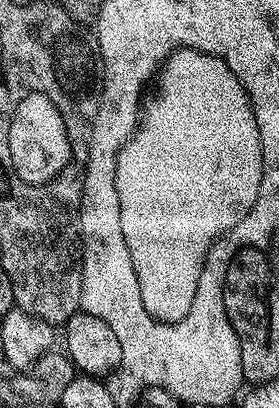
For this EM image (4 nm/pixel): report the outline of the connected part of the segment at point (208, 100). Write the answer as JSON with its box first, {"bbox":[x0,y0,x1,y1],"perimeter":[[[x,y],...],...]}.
{"bbox":[112,49,263,319],"perimeter":[[[184,49],[167,59],[166,71],[167,119],[142,118],[134,135],[116,147],[112,162],[117,163],[117,173],[121,165],[123,177],[131,177],[133,171],[133,187],[137,187],[137,245],[133,253],[143,245],[145,255],[127,255],[127,259],[131,259],[131,275],[135,275],[139,303],[143,303],[147,319],[169,319],[171,313],[167,311],[171,307],[161,307],[161,301],[169,299],[169,289],[179,291],[177,301],[187,303],[189,291],[199,287],[197,277],[201,271],[201,261],[191,263],[191,255],[209,255],[215,240],[253,209],[263,176],[263,150],[255,114],[241,81],[237,81],[229,65],[217,56],[209,57],[209,53],[203,57],[203,51]]]}

